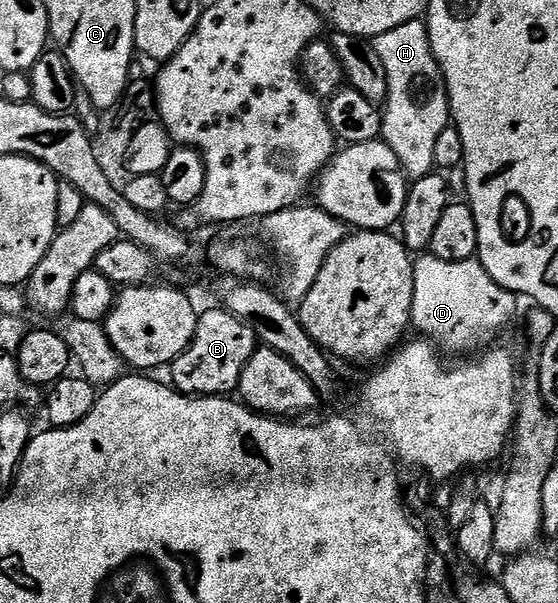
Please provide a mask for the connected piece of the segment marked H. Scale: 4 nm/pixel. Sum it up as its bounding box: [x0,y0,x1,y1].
[373,20,452,179]

